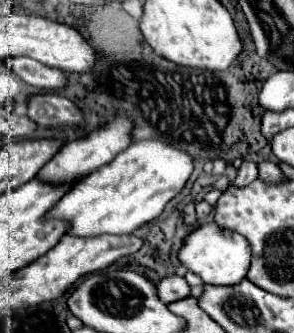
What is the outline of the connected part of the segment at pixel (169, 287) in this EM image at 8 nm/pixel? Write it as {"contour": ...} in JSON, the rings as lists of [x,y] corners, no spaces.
{"contour":[[[171,275],[171,277],[165,277],[159,285],[157,285],[157,293],[161,297],[163,303],[173,303],[173,301],[179,301],[179,299],[185,299],[191,295],[191,285],[185,281],[185,277],[181,275]]]}

